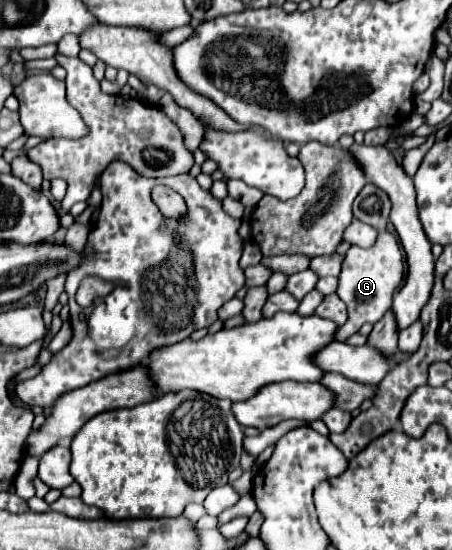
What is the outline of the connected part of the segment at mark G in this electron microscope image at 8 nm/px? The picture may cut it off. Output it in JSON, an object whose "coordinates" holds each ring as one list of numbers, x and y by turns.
{"coordinates":[[388,231,378,233,378,239,372,247,364,249,352,245,346,253,340,273,338,297,348,305,348,321,336,331,336,341,346,341,354,335,364,323,376,323,384,317,384,313,392,307,392,295,404,279,404,257,396,237]]}

